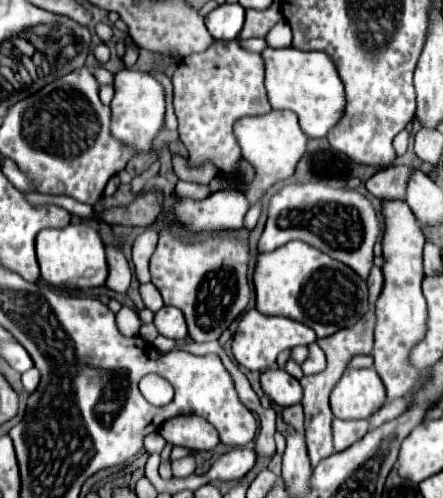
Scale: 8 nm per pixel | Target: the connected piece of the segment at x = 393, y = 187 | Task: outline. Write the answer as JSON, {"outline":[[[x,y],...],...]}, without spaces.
{"outline":[[[386,167],[380,169],[378,173],[374,173],[368,181],[366,181],[366,189],[382,199],[382,201],[396,201],[396,199],[404,199],[404,191],[406,191],[406,181],[408,181],[408,171],[410,167]]]}

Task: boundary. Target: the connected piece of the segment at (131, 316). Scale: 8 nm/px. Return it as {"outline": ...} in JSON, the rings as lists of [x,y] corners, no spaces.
{"outline":[[[122,307],[118,313],[116,313],[116,323],[118,323],[118,329],[124,333],[124,335],[136,335],[138,329],[140,329],[140,319],[136,315],[134,309],[130,307]]]}

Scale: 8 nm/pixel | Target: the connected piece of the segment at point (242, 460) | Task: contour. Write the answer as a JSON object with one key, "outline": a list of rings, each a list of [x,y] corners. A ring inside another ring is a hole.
{"outline":[[[232,449],[226,455],[218,457],[208,471],[208,479],[232,481],[246,475],[256,463],[256,455],[252,449]]]}

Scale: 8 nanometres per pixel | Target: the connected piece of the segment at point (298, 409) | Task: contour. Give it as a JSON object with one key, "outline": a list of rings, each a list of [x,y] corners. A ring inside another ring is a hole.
{"outline":[[[292,405],[292,407],[284,409],[282,415],[284,415],[286,423],[290,423],[296,431],[304,433],[304,409],[302,409],[302,405]]]}

